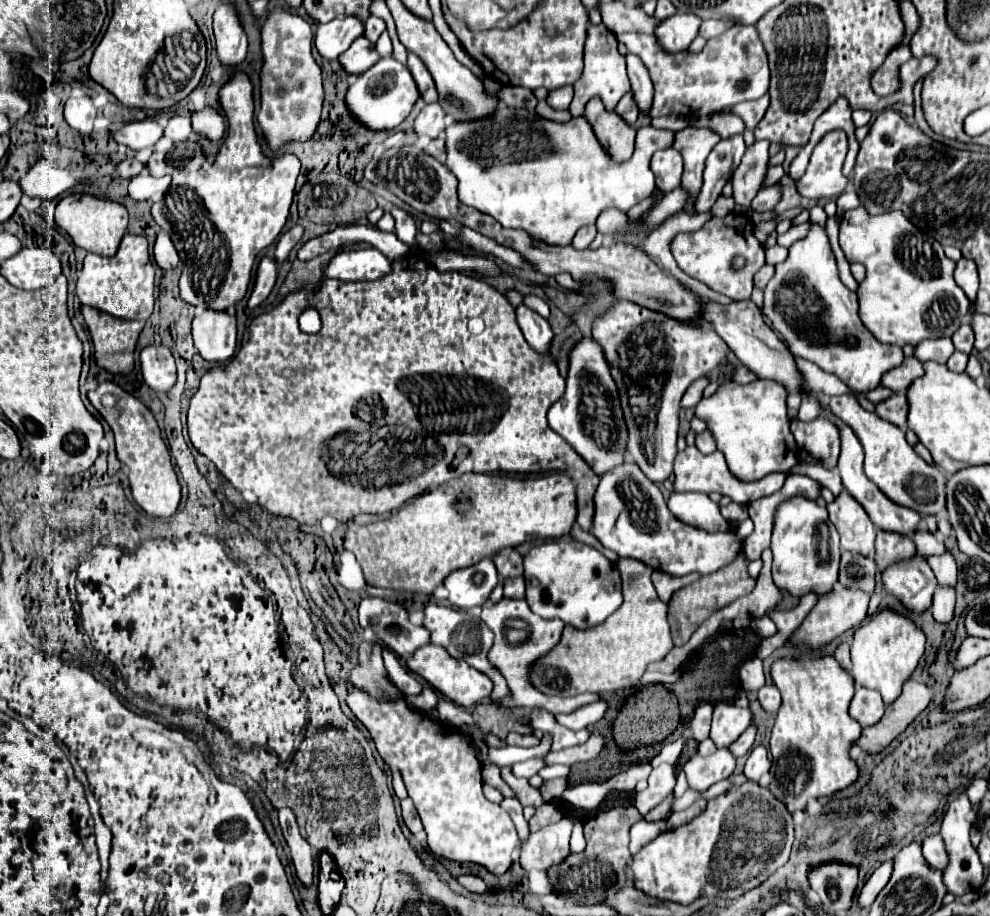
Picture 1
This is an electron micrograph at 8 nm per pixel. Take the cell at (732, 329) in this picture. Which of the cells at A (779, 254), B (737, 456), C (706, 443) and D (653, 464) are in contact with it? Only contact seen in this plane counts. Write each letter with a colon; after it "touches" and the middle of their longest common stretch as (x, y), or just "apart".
A: apart
B: touches (776, 382)
C: apart
D: touches (721, 337)

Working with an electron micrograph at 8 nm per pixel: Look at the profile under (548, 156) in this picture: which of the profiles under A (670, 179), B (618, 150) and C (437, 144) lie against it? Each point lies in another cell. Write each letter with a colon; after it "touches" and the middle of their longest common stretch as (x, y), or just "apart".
A: touches (652, 170)
B: touches (605, 146)
C: touches (444, 147)

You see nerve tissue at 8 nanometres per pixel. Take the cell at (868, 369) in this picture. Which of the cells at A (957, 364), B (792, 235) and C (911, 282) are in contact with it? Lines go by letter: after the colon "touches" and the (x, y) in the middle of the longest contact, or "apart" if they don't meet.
A: apart
B: touches (802, 238)
C: touches (867, 327)

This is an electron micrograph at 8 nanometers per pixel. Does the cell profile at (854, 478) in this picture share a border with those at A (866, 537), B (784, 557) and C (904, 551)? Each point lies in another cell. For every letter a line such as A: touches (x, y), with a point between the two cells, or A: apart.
A: touches (862, 508)
B: apart
C: touches (894, 533)

